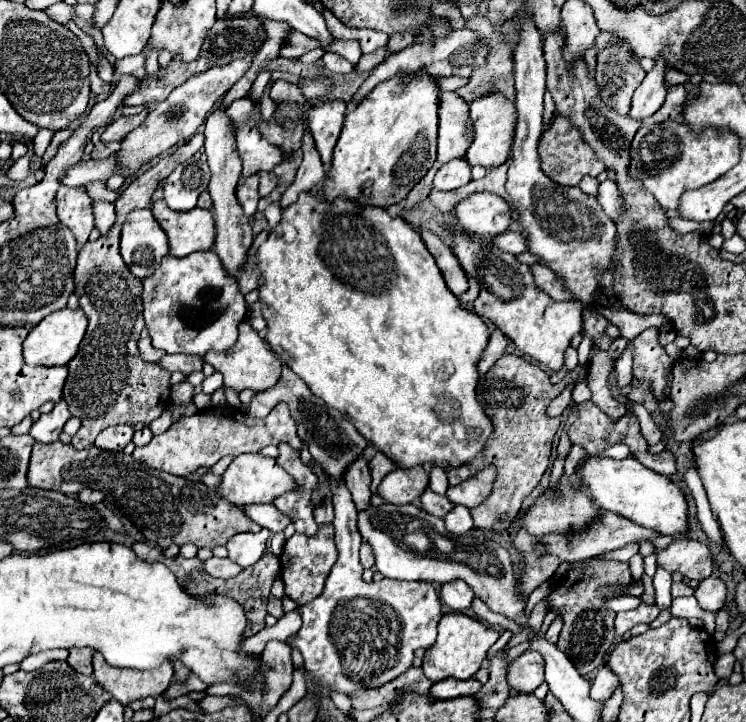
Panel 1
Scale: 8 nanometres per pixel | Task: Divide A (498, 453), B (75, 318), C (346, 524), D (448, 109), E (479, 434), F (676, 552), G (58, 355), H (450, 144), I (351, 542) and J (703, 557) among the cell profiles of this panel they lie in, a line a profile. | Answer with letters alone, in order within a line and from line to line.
A
B G
C I
D H
E
F J

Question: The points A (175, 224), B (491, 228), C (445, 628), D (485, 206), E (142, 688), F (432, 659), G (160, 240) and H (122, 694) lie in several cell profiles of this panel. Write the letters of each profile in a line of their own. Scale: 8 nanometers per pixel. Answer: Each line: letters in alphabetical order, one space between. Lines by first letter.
A
B D
C F
E H
G

